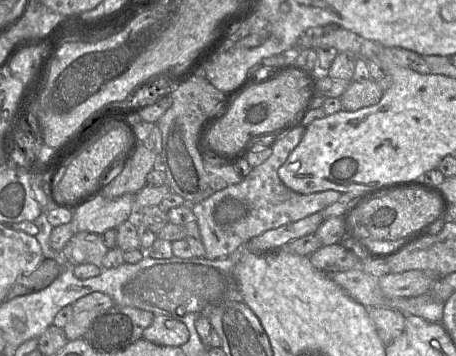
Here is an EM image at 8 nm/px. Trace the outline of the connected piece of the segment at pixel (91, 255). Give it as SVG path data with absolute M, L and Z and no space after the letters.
M77 232L62 249L62 255L72 265L94 264L101 266L109 249L102 235L90 232Z

